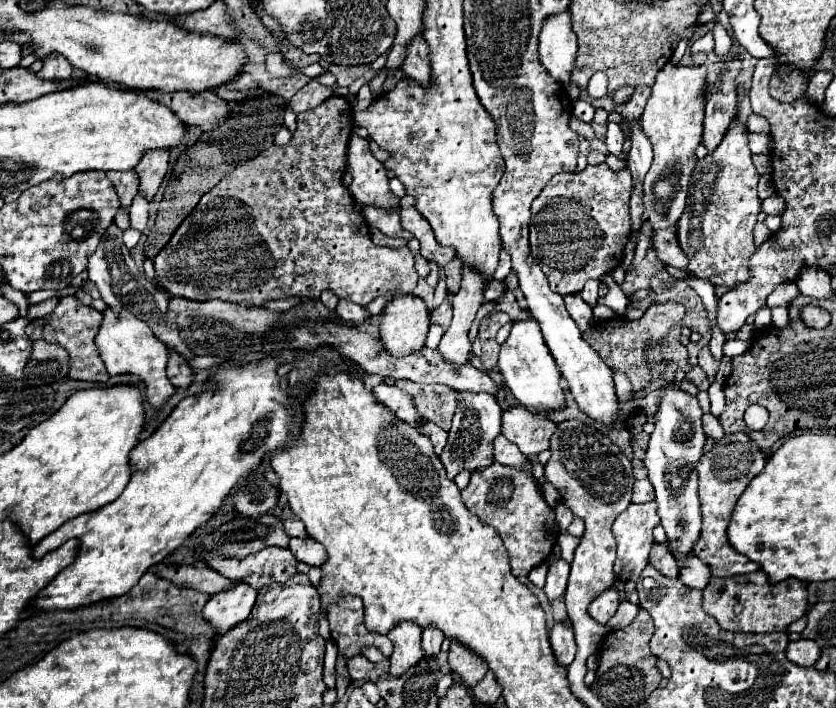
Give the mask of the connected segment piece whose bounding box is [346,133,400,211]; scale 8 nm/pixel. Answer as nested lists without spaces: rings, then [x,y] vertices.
[[[352,133],[348,143],[348,173],[352,175],[350,193],[360,205],[374,205],[386,211],[400,209],[400,199],[392,195],[388,187],[388,175],[384,165],[370,153],[368,139]]]

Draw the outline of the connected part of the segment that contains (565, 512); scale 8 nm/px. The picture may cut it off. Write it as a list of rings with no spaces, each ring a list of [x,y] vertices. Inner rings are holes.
[[[558,503],[556,505],[556,521],[558,521],[558,527],[564,531],[564,529],[568,529],[568,525],[572,523],[572,519],[574,519],[574,515],[572,515],[572,511],[564,505],[564,503]]]

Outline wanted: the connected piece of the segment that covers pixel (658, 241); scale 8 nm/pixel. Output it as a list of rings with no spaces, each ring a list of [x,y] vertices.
[[[674,225],[664,229],[664,231],[656,231],[652,235],[652,245],[654,245],[654,249],[658,253],[658,259],[662,263],[688,271],[688,259],[682,253],[682,249],[680,249],[680,245],[676,241],[676,227]]]

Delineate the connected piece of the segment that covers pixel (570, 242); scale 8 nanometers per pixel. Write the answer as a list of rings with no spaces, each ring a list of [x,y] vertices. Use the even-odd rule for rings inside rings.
[[[588,165],[582,173],[560,173],[550,179],[538,199],[532,203],[532,221],[530,221],[530,249],[534,261],[542,267],[548,277],[552,291],[558,295],[580,293],[588,279],[602,279],[612,273],[614,267],[622,261],[622,247],[630,237],[630,193],[632,193],[632,175],[628,169],[614,173],[608,165]]]

